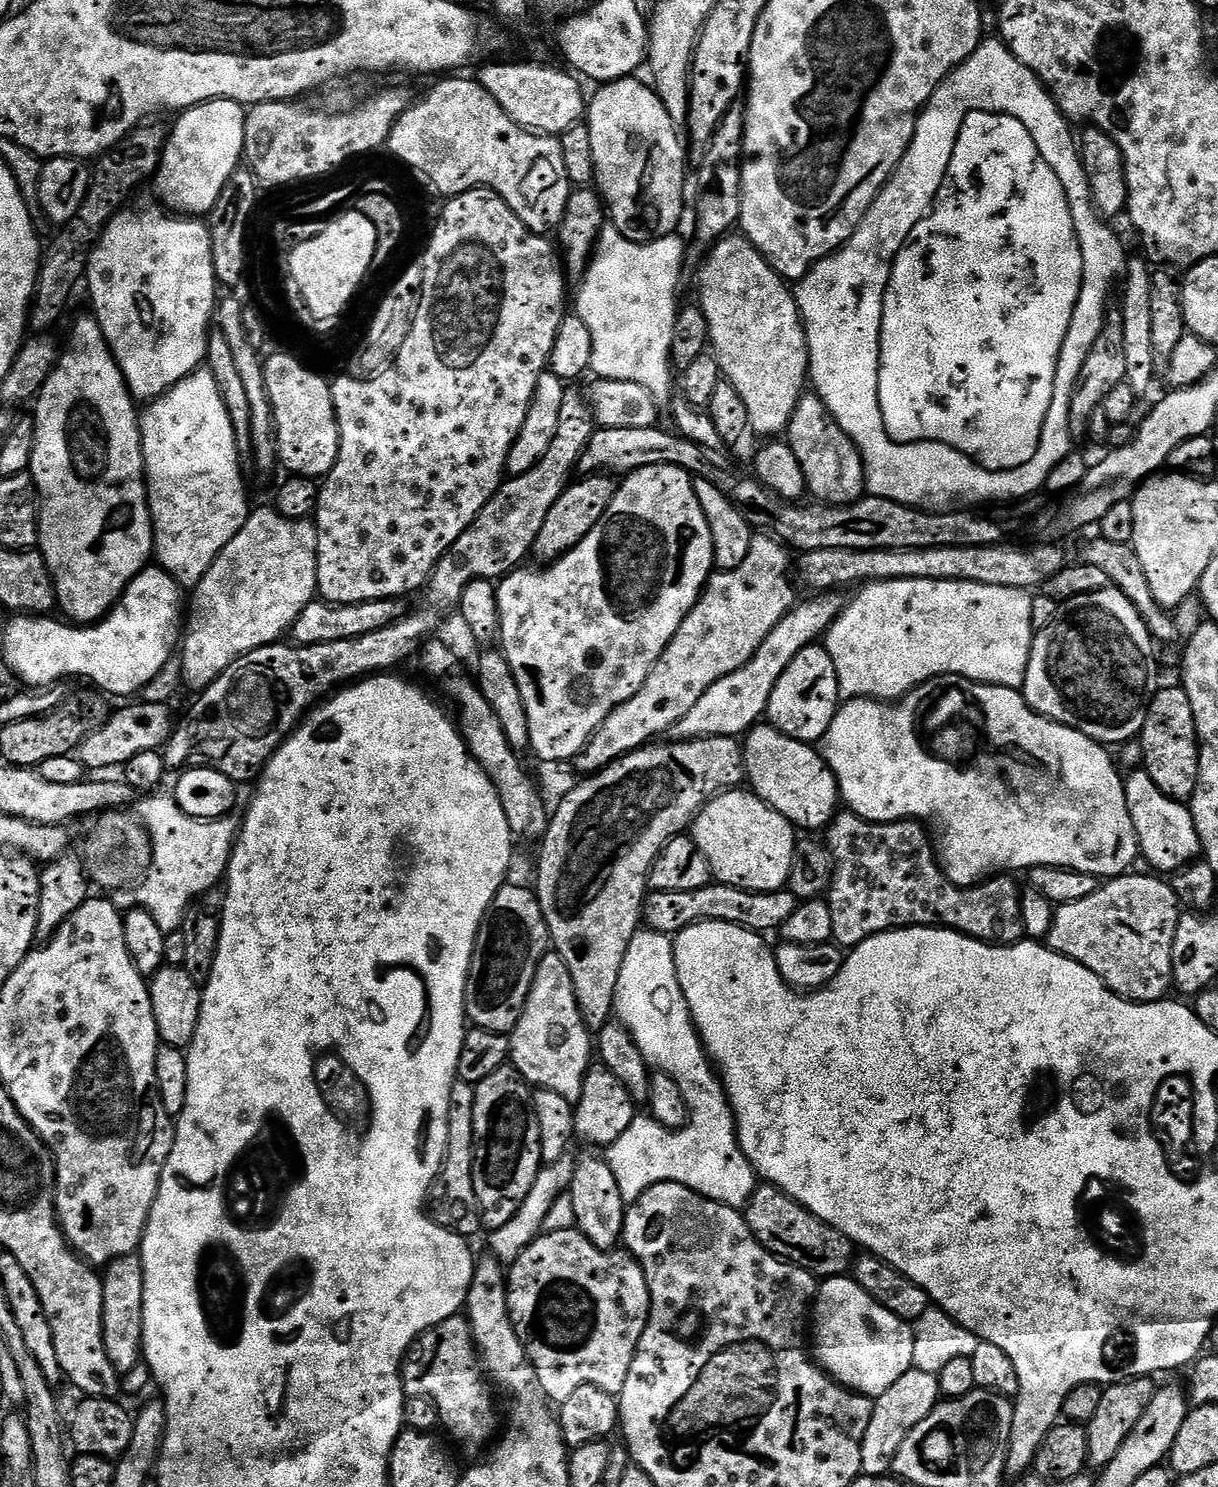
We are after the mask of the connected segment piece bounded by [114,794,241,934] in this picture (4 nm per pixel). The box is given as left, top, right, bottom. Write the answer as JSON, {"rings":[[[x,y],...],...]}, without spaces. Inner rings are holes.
{"rings":[[[145,795],[134,808],[135,815],[152,840],[152,865],[141,883],[131,890],[115,893],[114,903],[121,910],[146,910],[167,934],[181,931],[195,896],[210,891],[219,880],[221,883],[225,879],[241,821],[237,817],[235,820],[232,814],[203,820],[182,811],[175,795],[160,795]]]}

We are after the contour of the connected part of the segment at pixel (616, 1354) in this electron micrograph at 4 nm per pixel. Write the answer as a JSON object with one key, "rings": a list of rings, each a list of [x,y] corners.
{"rings":[[[570,1226],[566,1230],[544,1232],[537,1236],[535,1242],[526,1250],[522,1250],[519,1258],[510,1265],[506,1272],[508,1282],[508,1313],[512,1319],[514,1330],[526,1350],[529,1362],[536,1371],[536,1382],[540,1391],[553,1405],[559,1406],[582,1386],[598,1386],[598,1390],[606,1390],[606,1394],[619,1397],[622,1386],[626,1386],[626,1374],[630,1374],[630,1362],[634,1362],[634,1354],[638,1350],[638,1342],[642,1338],[642,1330],[646,1330],[648,1321],[648,1287],[646,1278],[640,1269],[640,1263],[632,1259],[624,1250],[605,1250],[594,1246],[590,1238],[580,1233],[579,1228]]]}

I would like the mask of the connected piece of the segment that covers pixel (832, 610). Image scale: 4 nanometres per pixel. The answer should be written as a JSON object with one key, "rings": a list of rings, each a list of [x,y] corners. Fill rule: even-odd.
{"rings":[[[828,590],[823,594],[816,594],[813,600],[801,599],[791,612],[766,634],[766,640],[752,658],[734,674],[726,674],[726,678],[718,678],[714,686],[698,698],[698,703],[690,709],[690,714],[676,723],[674,732],[682,740],[701,740],[707,736],[743,737],[748,729],[755,728],[761,723],[762,717],[768,711],[770,694],[774,694],[774,686],[778,678],[782,678],[782,670],[794,662],[794,654],[808,644],[817,643],[831,628],[841,612],[845,601],[840,600],[841,593]]]}

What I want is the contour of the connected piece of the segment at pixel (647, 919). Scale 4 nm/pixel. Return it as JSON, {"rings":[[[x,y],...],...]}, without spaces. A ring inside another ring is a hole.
{"rings":[[[713,882],[702,886],[702,890],[662,890],[649,891],[644,897],[642,924],[649,932],[661,932],[663,936],[675,937],[677,932],[704,920],[710,922],[730,922],[742,926],[751,932],[761,934],[775,933],[790,918],[797,906],[796,895],[787,890],[778,892],[747,892],[730,886]]]}

